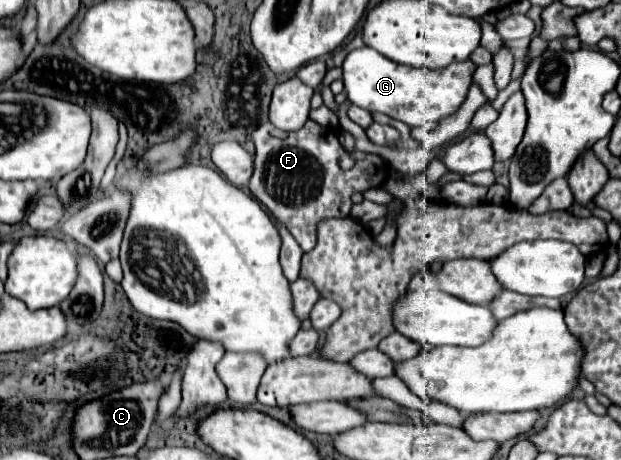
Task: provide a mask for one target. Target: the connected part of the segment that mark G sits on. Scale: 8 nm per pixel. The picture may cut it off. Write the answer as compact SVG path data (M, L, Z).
M363 46L347 54L343 62L343 82L345 94L353 104L369 112L387 114L395 120L405 122L409 128L415 128L423 126L425 122L437 122L455 112L459 104L465 100L467 88L471 84L469 74L473 74L473 70L475 64L471 60L461 64L455 62L445 70L405 66L385 58L369 46Z

